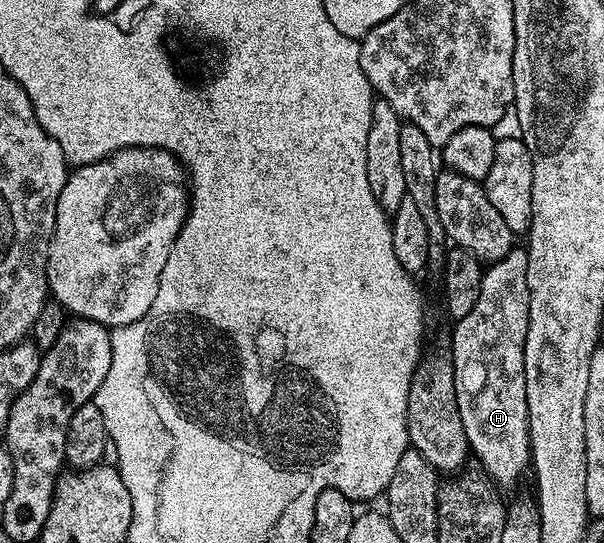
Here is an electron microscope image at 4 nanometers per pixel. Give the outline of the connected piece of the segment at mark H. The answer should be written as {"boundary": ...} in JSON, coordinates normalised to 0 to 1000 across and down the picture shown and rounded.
{"boundary":[[[854,453],[848,457],[836,475],[808,484],[805,488],[800,510],[796,512],[796,534],[790,556],[783,556],[783,571],[770,578],[770,586],[752,591],[753,613],[747,619],[747,643],[743,654],[747,669],[753,676],[753,724],[757,726],[757,748],[763,762],[763,785],[773,808],[773,823],[778,838],[793,845],[791,860],[810,878],[821,901],[846,899],[866,877],[866,867],[874,867],[879,855],[879,801],[876,799],[876,777],[873,775],[873,735],[869,733],[869,622],[876,608],[876,541],[873,532],[873,460],[871,455]]]}

